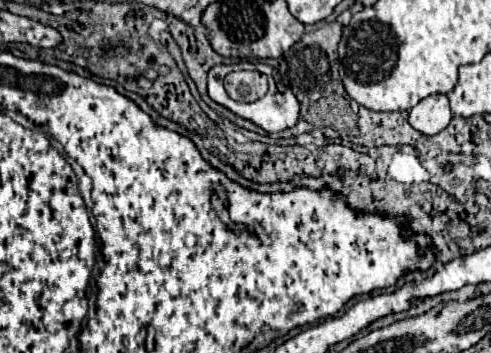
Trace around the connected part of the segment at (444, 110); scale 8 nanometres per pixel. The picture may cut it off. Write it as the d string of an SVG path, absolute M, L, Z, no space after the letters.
M436 94L420 100L408 116L408 122L412 128L426 136L434 136L440 130L444 130L452 120L452 112L448 106L448 96Z

